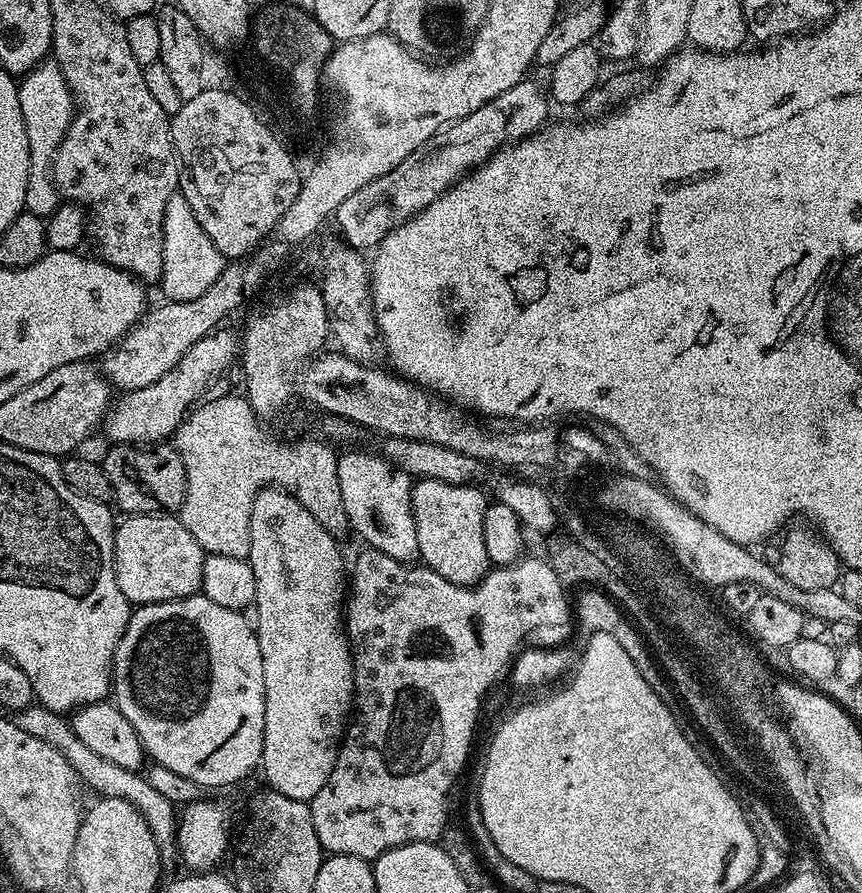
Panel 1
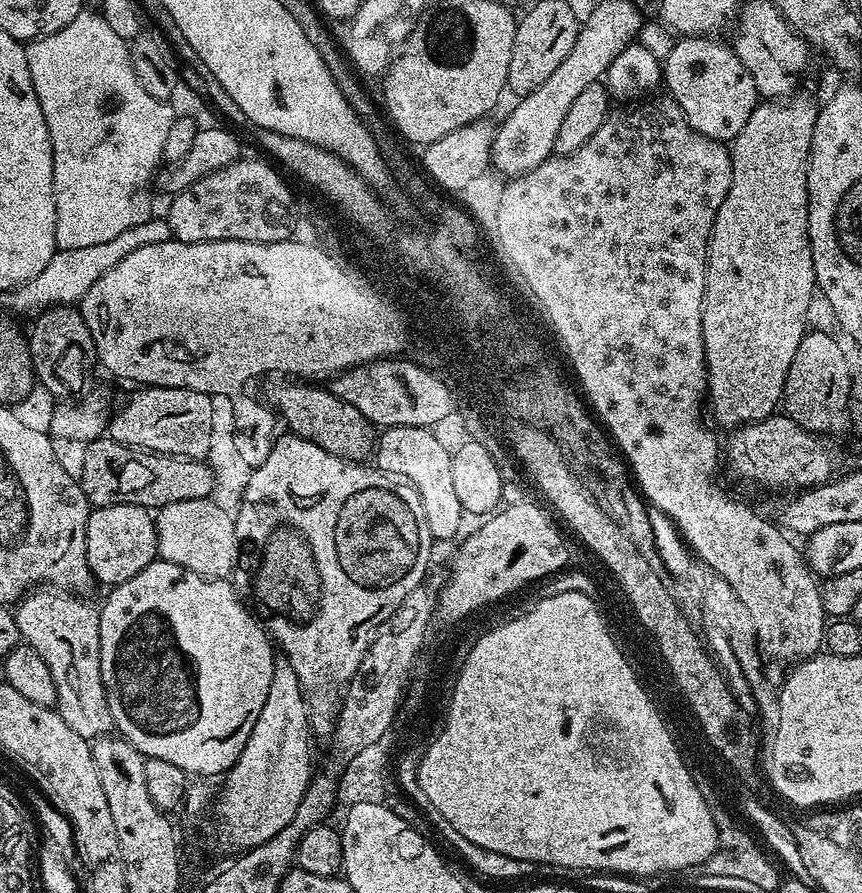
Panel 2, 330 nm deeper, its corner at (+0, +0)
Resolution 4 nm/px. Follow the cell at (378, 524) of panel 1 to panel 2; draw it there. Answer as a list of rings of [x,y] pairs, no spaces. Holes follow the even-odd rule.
[[[284,382],[269,390],[266,400],[269,405],[288,423],[289,433],[306,438],[322,450],[340,456],[344,460],[357,462],[365,459],[364,455],[374,448],[374,426],[350,402],[342,402],[327,387],[315,388],[312,382]],[[284,415],[284,416],[283,416]],[[373,432],[373,436],[372,436]]]

